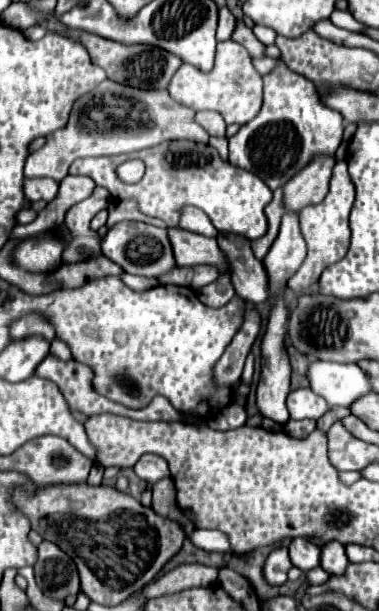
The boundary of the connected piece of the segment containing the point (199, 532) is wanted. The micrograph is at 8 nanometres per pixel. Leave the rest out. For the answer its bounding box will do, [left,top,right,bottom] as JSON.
[187,528,245,556]

